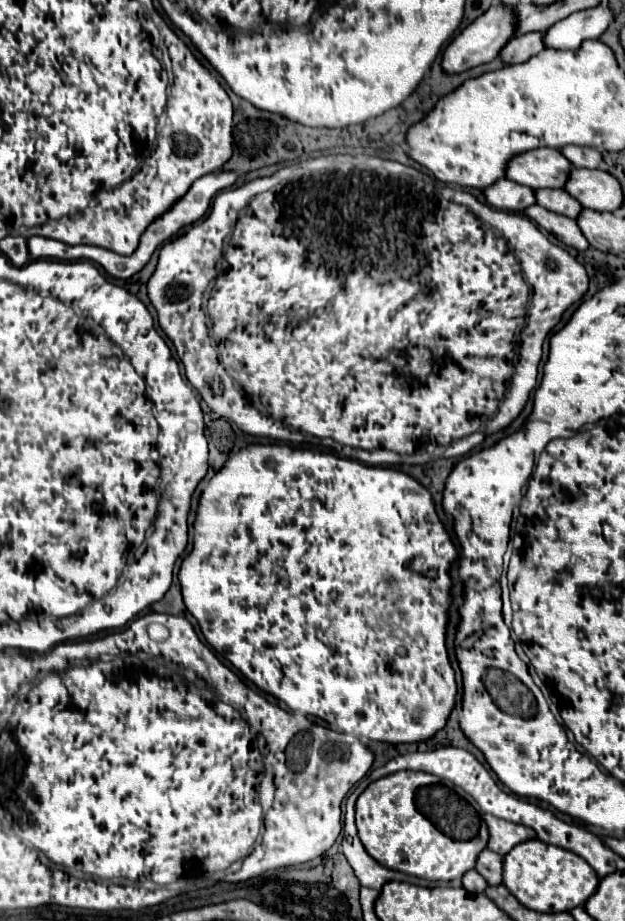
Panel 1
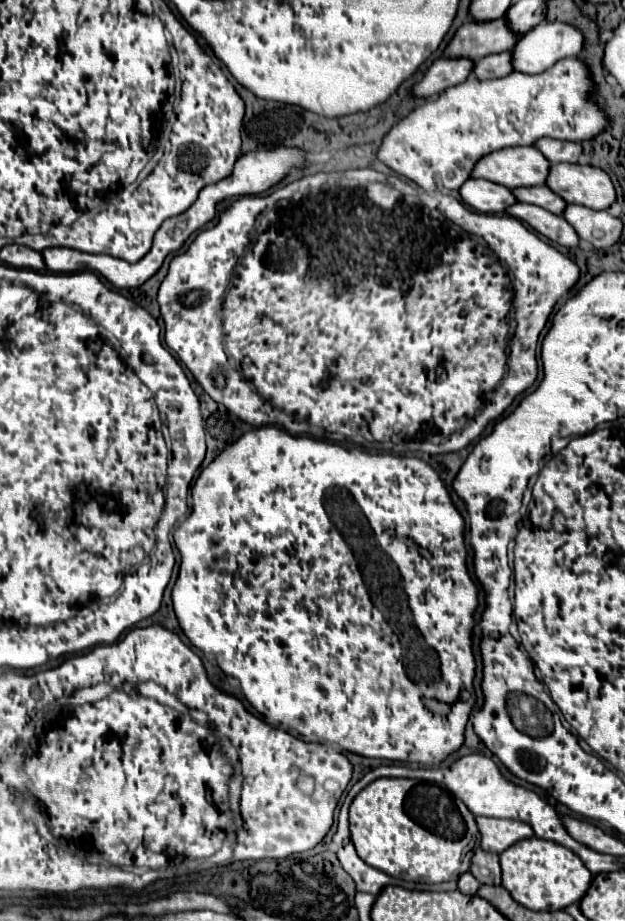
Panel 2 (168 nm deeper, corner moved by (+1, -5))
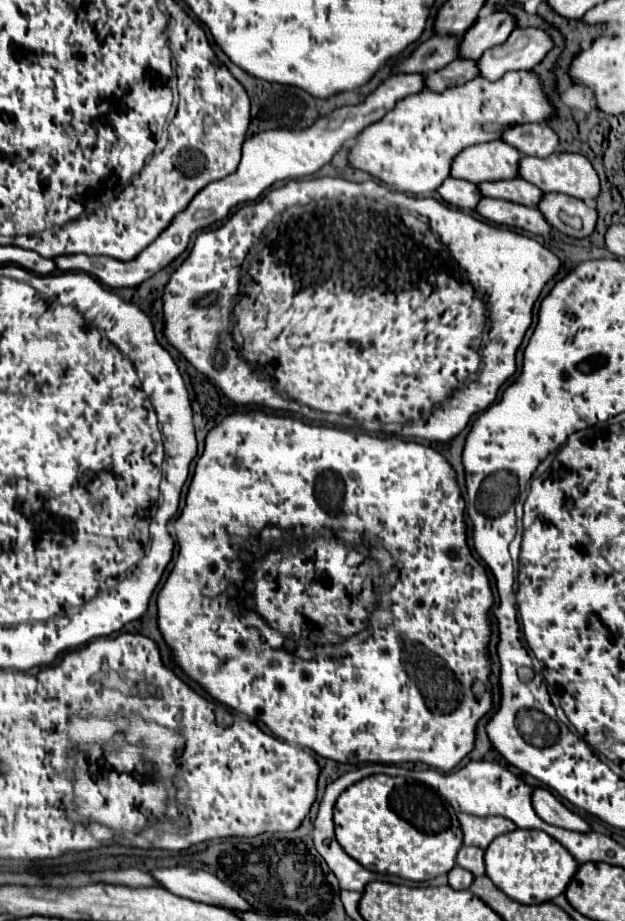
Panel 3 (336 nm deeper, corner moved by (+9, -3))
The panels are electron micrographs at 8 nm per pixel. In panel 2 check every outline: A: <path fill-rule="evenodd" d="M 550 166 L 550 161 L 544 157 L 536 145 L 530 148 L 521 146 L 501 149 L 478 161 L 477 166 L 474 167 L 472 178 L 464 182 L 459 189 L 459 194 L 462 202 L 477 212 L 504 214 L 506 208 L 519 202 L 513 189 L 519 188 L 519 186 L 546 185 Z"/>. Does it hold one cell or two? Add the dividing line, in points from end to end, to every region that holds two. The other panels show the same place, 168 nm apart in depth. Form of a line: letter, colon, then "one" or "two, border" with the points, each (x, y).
A: two, border (472, 178), (486, 178), (503, 184), (512, 190)

